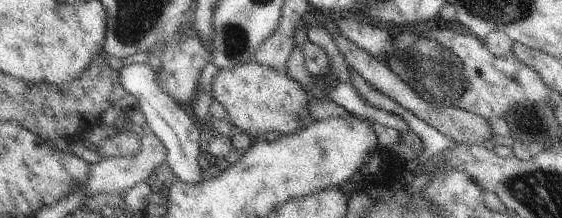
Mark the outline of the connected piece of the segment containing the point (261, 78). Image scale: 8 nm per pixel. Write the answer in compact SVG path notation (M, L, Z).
M255 61L238 64L235 68L218 70L212 78L212 90L212 98L225 108L229 121L251 138L262 137L267 132L290 135L309 122L307 90L284 70Z

